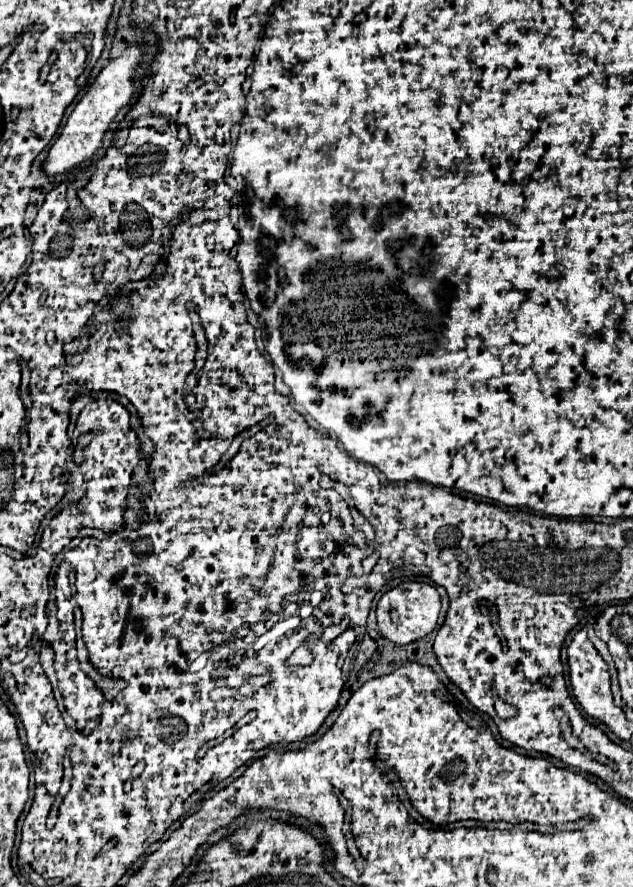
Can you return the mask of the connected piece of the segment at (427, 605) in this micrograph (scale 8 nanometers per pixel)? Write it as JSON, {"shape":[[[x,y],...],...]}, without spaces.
{"shape":[[[416,581],[400,583],[398,587],[384,593],[382,599],[378,601],[378,609],[376,609],[380,633],[396,645],[412,643],[416,639],[426,637],[430,631],[434,631],[438,613],[440,613],[440,597],[438,597],[436,587],[432,587],[428,583],[416,583]]]}

